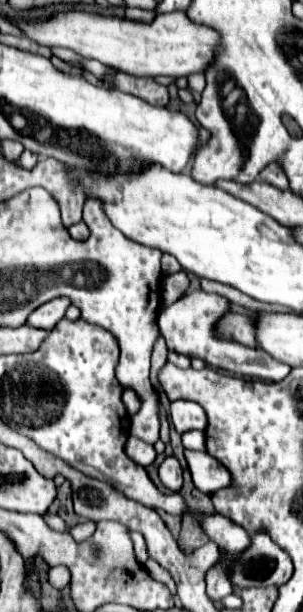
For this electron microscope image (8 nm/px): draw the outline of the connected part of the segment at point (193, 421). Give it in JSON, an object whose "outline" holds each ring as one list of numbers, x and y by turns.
{"outline":[[183,399,173,401,169,413,171,413,177,433,185,433,185,431,193,431,193,429,205,431,205,427,207,427,207,415,205,415,203,407,193,401,183,401]]}

